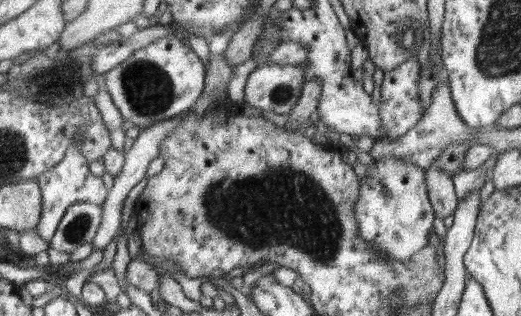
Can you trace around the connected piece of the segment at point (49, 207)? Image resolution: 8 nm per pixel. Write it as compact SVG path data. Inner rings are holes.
M73 145L66 152L61 163L37 177L37 184L41 186L42 192L42 218L35 229L46 243L49 244L49 241L56 235L61 219L74 203L90 203L101 206L110 194L110 184L106 184L106 180L103 180L102 177L93 176L90 173L89 164L86 156L82 156L78 146Z

